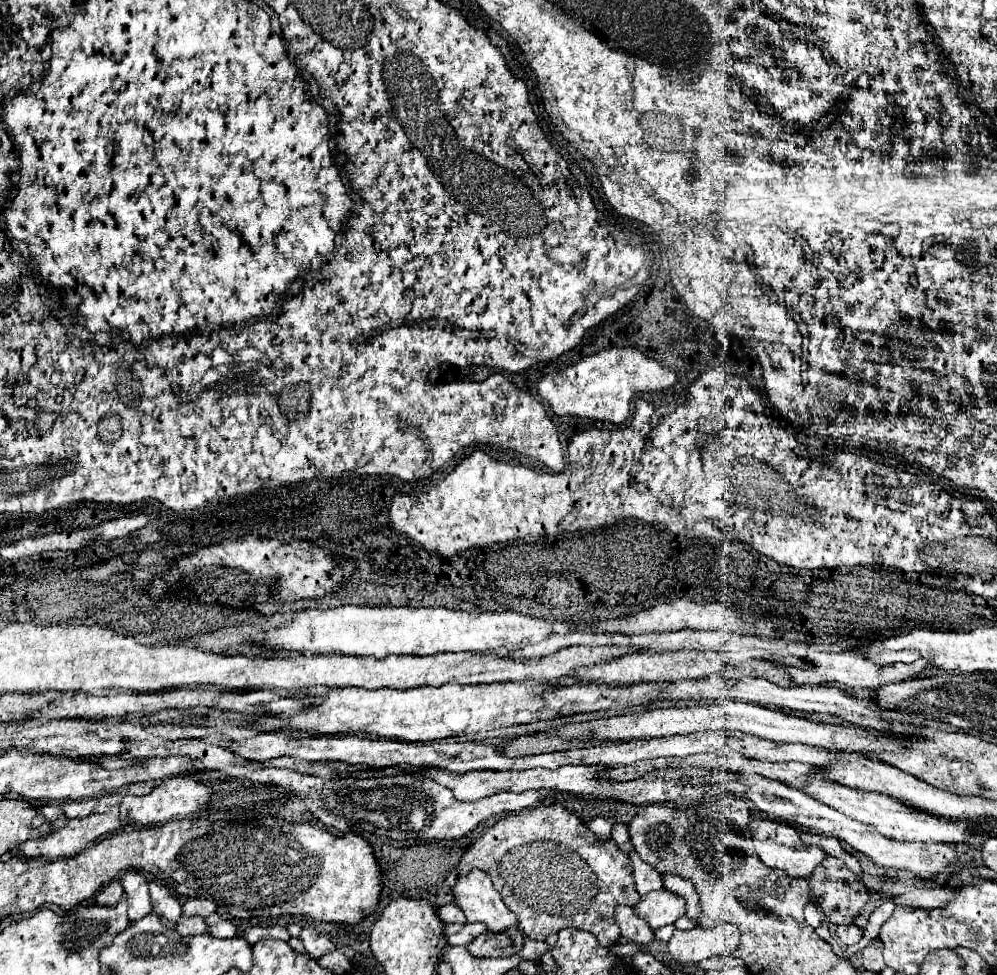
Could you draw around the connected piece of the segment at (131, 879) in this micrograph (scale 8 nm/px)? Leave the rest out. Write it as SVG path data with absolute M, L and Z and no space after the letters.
M129 870L121 878L123 890L129 900L129 920L137 922L151 912L151 896L149 896L149 882L143 872Z

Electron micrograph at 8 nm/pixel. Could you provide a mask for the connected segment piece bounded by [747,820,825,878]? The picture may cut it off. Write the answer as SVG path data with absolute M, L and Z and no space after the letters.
M751 820L747 828L749 828L751 838L753 838L755 846L757 846L757 854L761 858L761 862L771 866L771 868L785 870L791 878L807 878L807 876L811 876L813 868L825 858L825 852L819 846L801 844L799 832L789 828L787 824L779 824L779 822L771 822L771 820Z

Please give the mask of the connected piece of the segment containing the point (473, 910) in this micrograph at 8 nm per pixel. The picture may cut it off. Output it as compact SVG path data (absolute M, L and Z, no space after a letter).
M483 870L457 876L453 896L465 912L467 922L483 922L489 926L489 932L503 932L517 924L515 914L503 904L491 878Z

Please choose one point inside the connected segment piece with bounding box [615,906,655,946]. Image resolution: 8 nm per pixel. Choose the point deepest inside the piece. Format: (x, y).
(632, 926)

